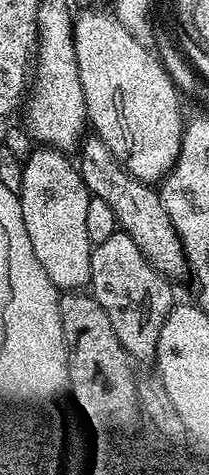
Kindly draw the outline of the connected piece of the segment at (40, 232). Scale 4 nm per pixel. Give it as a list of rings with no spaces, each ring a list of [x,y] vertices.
[[[40,146],[33,150],[23,161],[24,173],[18,195],[34,258],[38,258],[50,282],[58,290],[84,290],[92,282],[94,245],[86,234],[86,206],[90,193],[77,165],[72,165],[67,158],[56,148]]]

